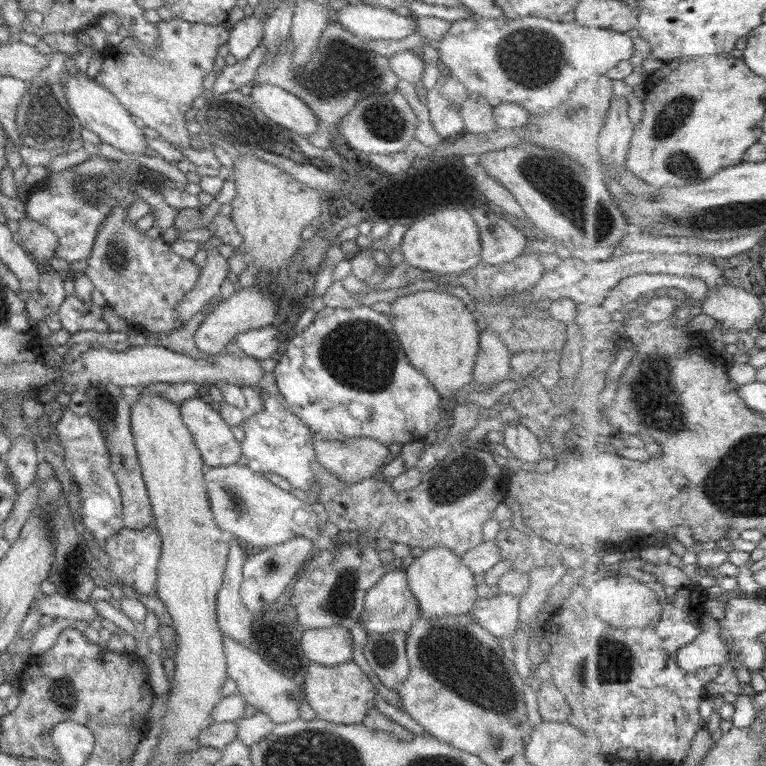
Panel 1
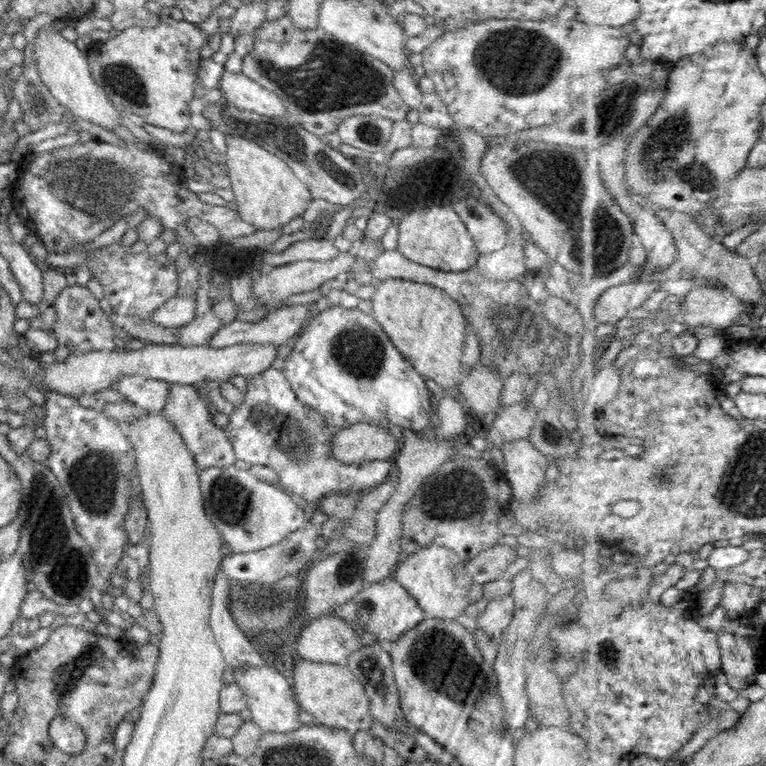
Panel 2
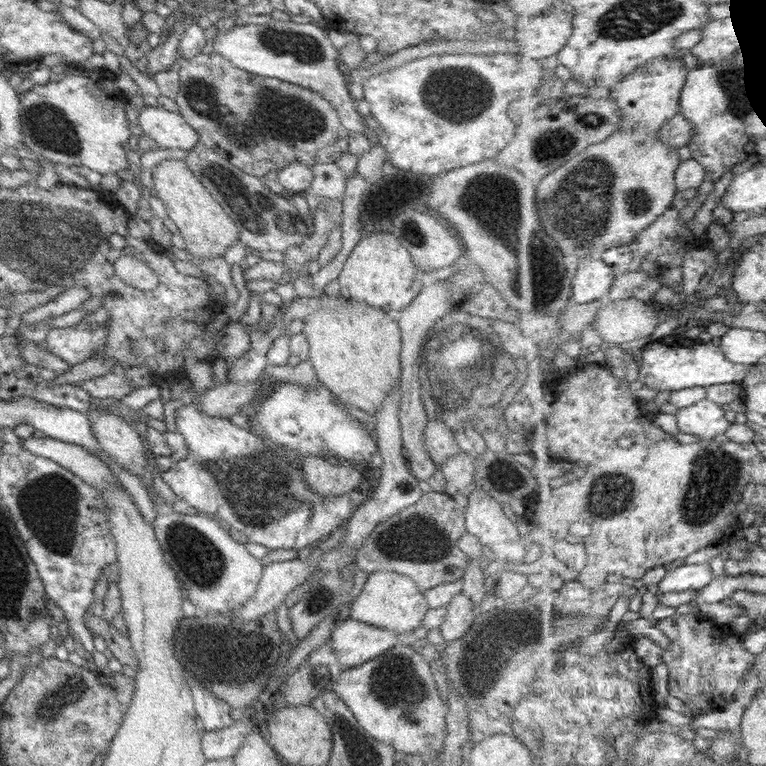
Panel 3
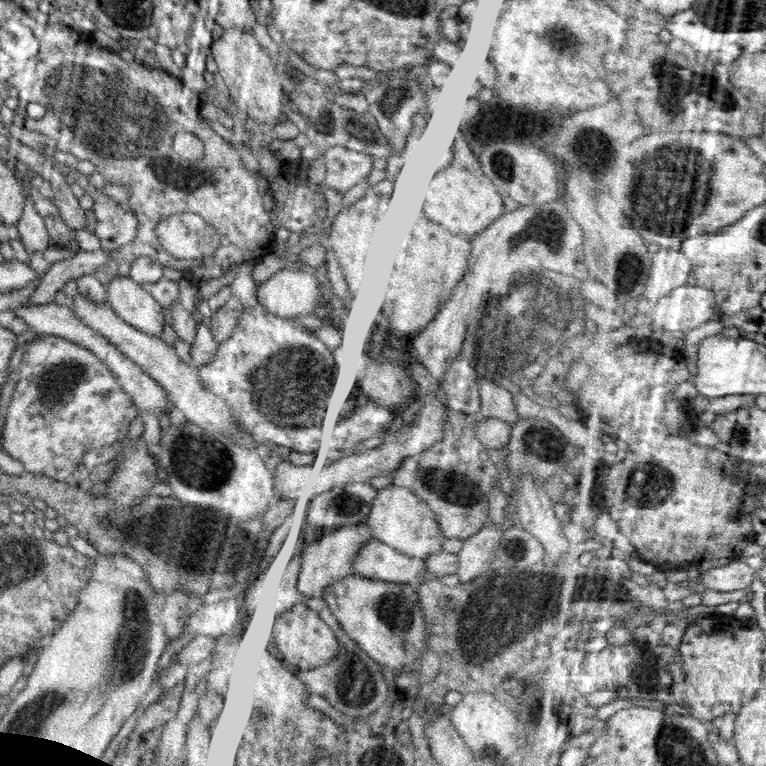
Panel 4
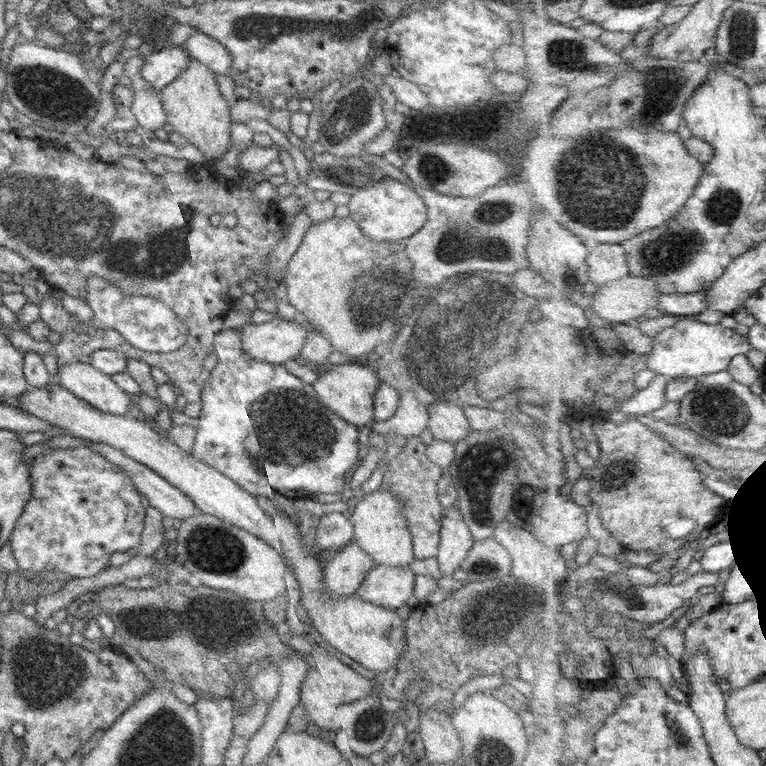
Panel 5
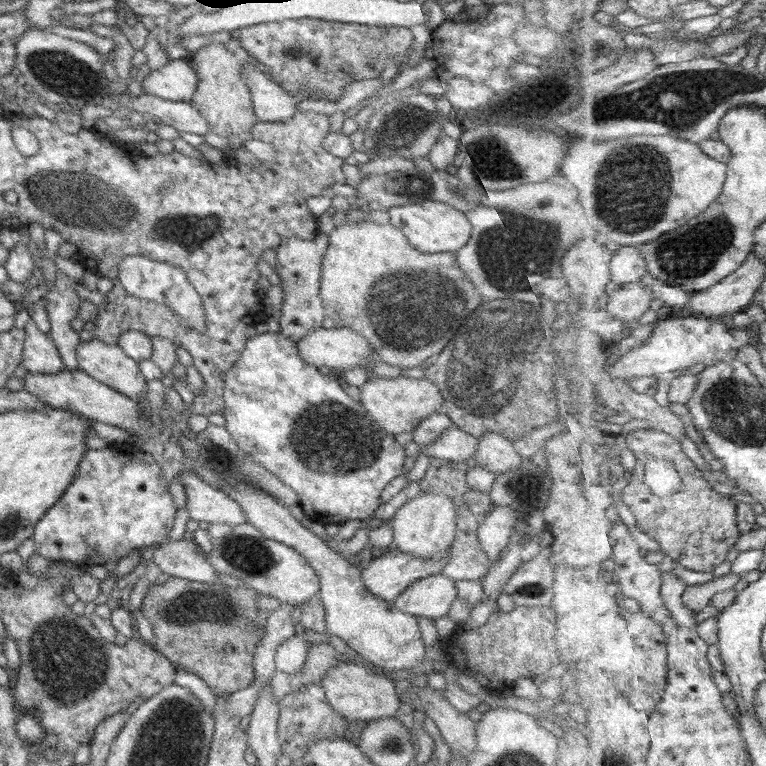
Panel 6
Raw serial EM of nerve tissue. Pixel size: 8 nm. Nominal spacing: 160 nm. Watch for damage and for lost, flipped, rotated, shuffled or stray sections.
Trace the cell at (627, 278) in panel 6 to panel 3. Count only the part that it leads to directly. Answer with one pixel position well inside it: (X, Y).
(594, 277)

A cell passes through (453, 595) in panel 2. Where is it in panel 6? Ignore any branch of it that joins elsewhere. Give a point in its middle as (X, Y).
(425, 527)

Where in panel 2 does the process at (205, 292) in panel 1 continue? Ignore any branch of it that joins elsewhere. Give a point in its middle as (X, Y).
(176, 312)

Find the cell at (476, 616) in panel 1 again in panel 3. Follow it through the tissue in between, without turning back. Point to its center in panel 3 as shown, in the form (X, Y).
(459, 618)

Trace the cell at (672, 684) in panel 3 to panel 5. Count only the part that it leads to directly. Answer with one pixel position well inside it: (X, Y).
(748, 643)

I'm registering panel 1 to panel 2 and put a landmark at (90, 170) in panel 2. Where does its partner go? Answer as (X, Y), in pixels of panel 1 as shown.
(92, 176)

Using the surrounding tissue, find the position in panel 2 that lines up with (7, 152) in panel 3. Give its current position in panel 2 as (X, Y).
(61, 99)

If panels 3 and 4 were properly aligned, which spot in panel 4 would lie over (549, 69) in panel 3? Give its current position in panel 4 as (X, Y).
(660, 37)

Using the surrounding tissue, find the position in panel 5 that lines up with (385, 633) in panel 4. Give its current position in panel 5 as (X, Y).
(391, 659)

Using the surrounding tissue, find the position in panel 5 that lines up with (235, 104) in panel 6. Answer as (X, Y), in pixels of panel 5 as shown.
(201, 87)

